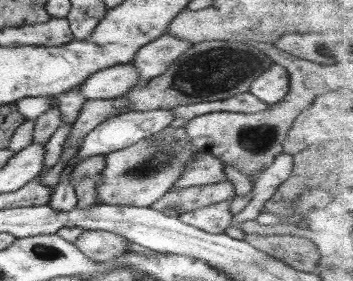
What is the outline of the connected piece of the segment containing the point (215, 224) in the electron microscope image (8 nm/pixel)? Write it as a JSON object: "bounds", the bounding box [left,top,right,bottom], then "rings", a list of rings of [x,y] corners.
{"bounds":[178,201,233,234],"rings":[[[224,201],[183,212],[178,218],[187,225],[197,226],[205,232],[225,234],[225,230],[233,225],[233,214],[229,206],[230,202]]]}

